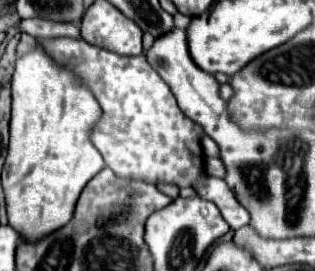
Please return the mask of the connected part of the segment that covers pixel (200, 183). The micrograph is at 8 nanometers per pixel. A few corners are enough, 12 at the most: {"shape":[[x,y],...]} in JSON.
{"shape":[[38,39],[94,91],[92,143],[120,177],[194,187],[236,231],[206,175],[202,127],[146,55]]}

